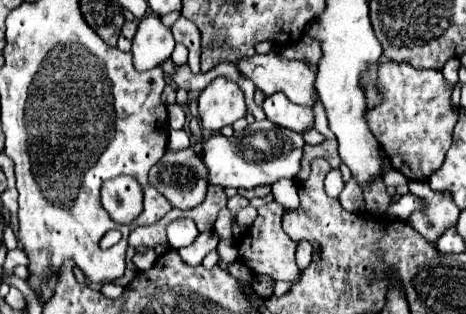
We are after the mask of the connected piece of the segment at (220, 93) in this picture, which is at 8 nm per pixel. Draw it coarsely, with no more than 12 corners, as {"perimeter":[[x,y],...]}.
{"perimeter":[[218,77],[200,93],[204,129],[248,115],[244,93]]}

